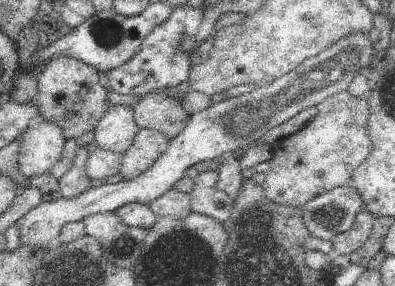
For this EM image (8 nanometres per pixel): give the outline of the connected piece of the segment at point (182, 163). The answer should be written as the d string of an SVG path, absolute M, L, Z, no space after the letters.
M361 32L346 35L339 39L337 43L331 45L331 47L319 53L319 55L306 59L293 71L275 79L268 86L257 87L253 91L227 98L226 100L212 104L201 113L195 113L195 115L189 116L184 131L174 140L171 140L168 143L166 152L148 170L145 170L135 179L123 180L116 184L106 184L99 188L93 187L89 191L83 192L74 198L65 199L56 195L51 197L51 202L41 202L32 210L29 210L19 221L16 221L17 227L20 229L21 245L39 246L47 249L47 245L60 234L66 223L82 220L84 217L99 212L114 212L116 209L131 202L139 202L149 206L154 199L157 199L160 195L173 188L190 167L207 160L221 158L229 152L235 151L235 149L239 150L239 147L251 146L256 143L257 139L261 139L261 137L267 132L270 132L274 127L293 118L299 112L313 106L318 106L324 99L346 90L349 82L359 72L366 72L368 67L374 65L372 55L375 52L369 35L366 36Z

